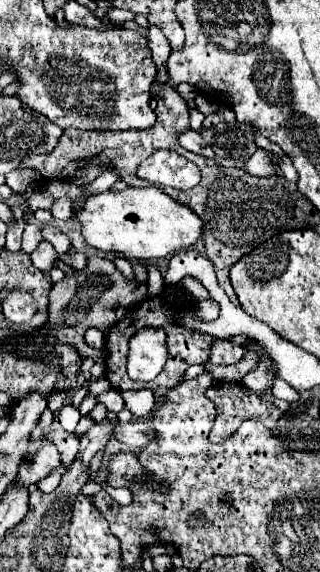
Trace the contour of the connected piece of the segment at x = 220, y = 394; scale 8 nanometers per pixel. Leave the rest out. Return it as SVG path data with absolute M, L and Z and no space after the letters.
M215 382L207 388L205 396L215 404L215 424L211 428L211 442L219 444L227 440L241 422L261 420L267 426L275 426L283 412L271 402L259 398L243 382Z

